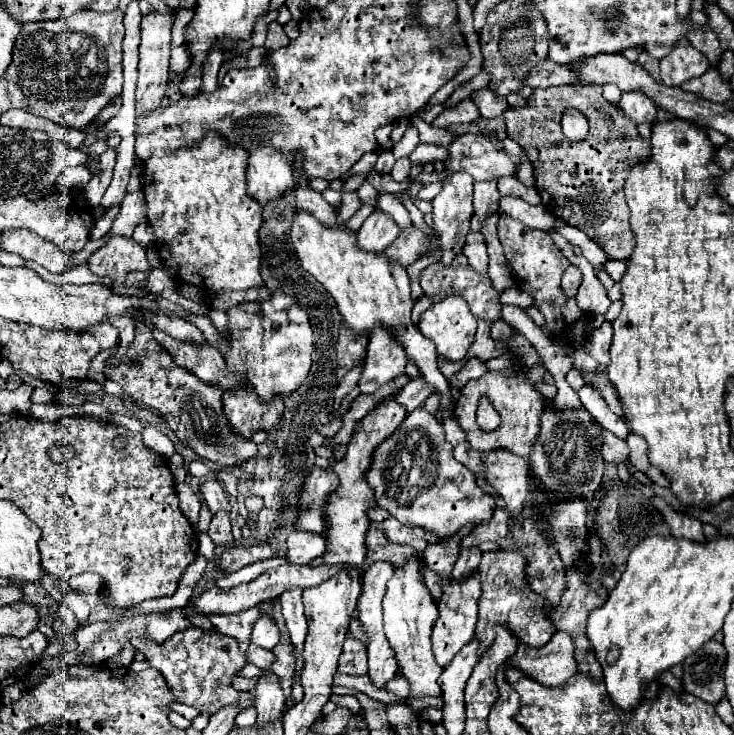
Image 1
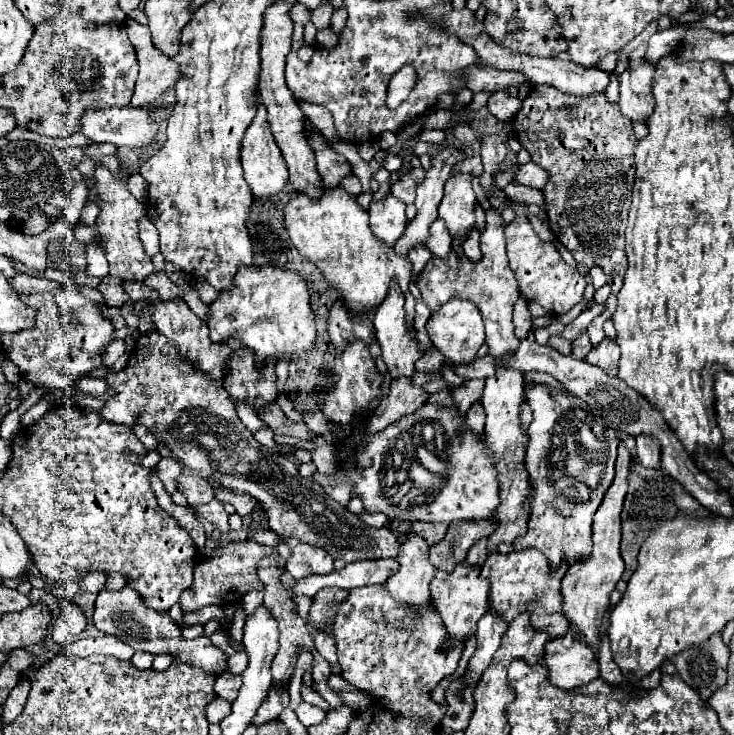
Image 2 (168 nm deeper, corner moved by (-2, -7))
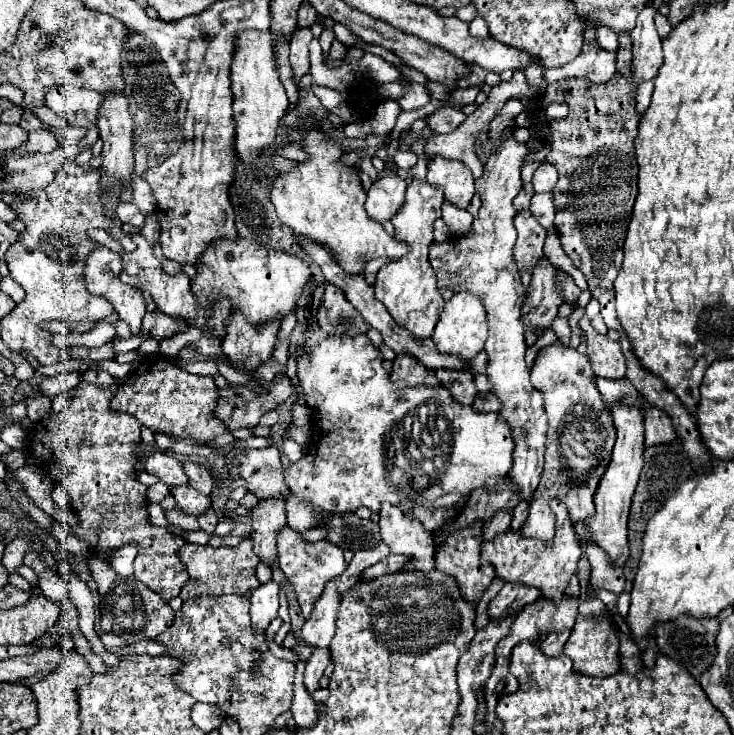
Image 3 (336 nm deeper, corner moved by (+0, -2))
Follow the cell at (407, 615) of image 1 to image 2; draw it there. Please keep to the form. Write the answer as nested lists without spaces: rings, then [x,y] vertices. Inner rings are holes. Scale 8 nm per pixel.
[[[410,535],[400,541],[400,553],[396,557],[400,563],[398,573],[386,581],[390,597],[398,603],[408,605],[414,611],[428,607],[430,591],[428,585],[434,579],[436,569],[428,561],[428,545],[420,535]]]

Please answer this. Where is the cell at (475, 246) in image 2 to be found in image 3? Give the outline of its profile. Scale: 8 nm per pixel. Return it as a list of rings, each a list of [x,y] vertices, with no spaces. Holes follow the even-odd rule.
[[[444,200],[442,204],[442,220],[450,228],[450,232],[458,236],[466,234],[472,228],[472,214],[468,210],[456,208],[454,204],[448,204],[448,200]]]

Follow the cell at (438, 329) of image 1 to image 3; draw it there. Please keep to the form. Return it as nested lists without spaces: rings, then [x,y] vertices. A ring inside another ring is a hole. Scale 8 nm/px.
[[[468,292],[454,294],[446,302],[444,312],[440,314],[440,320],[438,320],[434,334],[432,334],[436,348],[444,354],[452,354],[452,356],[458,356],[462,360],[468,360],[484,350],[486,338],[488,338],[488,322],[486,322],[486,312],[484,312],[480,298],[474,294],[468,294]]]

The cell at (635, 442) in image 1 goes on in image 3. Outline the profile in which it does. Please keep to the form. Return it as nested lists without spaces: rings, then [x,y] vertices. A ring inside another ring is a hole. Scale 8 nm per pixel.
[[[656,406],[648,408],[644,426],[646,426],[646,446],[664,444],[664,442],[670,442],[676,438],[676,430],[672,426],[670,416]]]

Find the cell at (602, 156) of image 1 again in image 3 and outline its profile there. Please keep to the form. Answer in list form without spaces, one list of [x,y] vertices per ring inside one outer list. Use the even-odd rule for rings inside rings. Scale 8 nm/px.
[[[618,34],[618,64],[612,80],[604,84],[592,84],[590,80],[576,78],[556,82],[548,88],[546,102],[566,102],[570,106],[570,114],[562,120],[550,122],[548,146],[552,152],[546,162],[556,166],[560,178],[554,188],[554,204],[556,204],[556,230],[560,234],[560,242],[568,258],[582,270],[588,280],[592,296],[600,302],[600,314],[608,328],[620,334],[622,352],[626,356],[628,372],[626,378],[634,384],[634,388],[650,402],[660,406],[664,412],[672,416],[674,428],[682,438],[684,450],[688,456],[694,454],[690,438],[700,438],[696,430],[696,416],[688,414],[684,406],[670,404],[670,390],[658,378],[646,372],[636,360],[632,352],[628,336],[620,328],[620,320],[614,308],[614,280],[622,266],[622,244],[628,228],[628,216],[632,212],[636,194],[638,194],[638,162],[634,154],[634,138],[638,134],[638,124],[642,114],[636,110],[634,96],[628,96],[628,80],[632,76],[632,42],[630,34]]]

